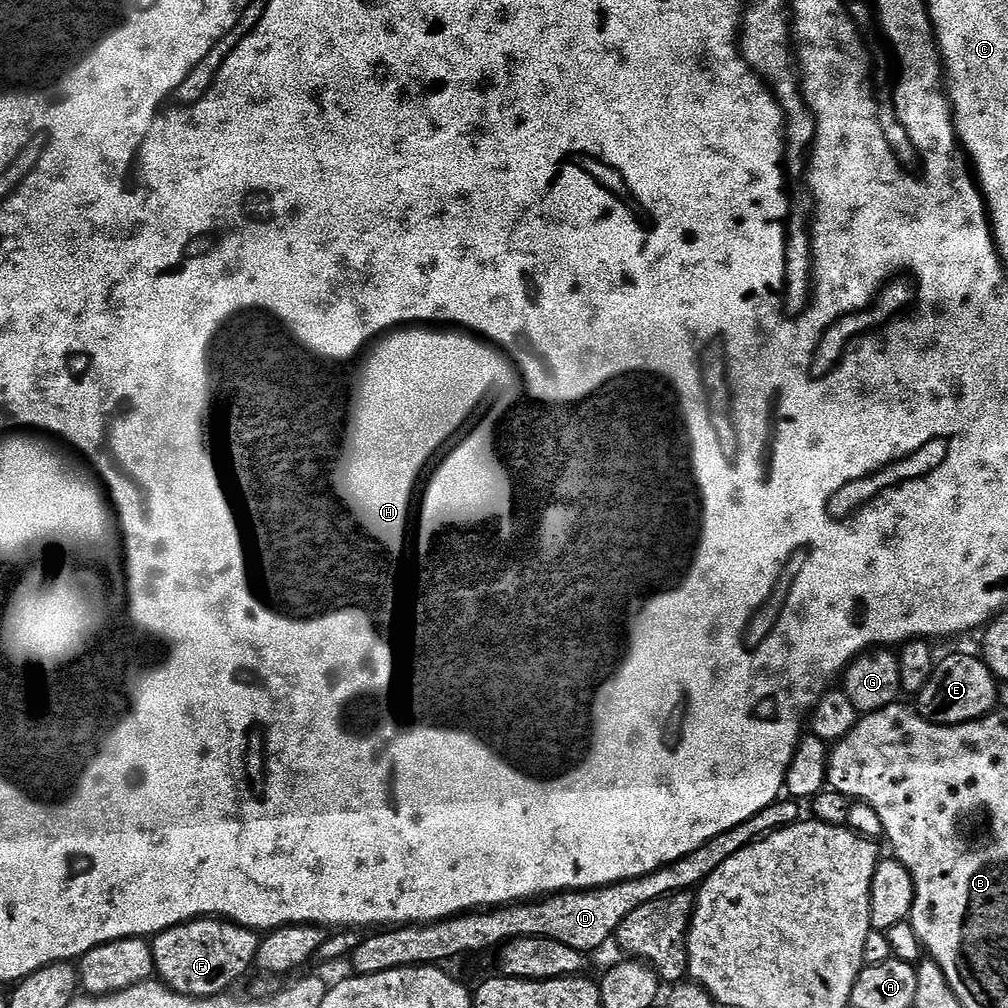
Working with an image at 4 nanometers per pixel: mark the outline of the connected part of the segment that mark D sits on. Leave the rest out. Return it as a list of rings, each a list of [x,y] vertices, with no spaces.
[[[781,798],[776,803],[766,806],[754,818],[742,822],[742,826],[734,826],[726,834],[718,834],[710,842],[694,850],[686,858],[678,858],[678,862],[667,864],[656,872],[639,876],[633,880],[623,880],[610,884],[607,888],[590,888],[583,892],[557,892],[551,896],[529,900],[518,904],[502,904],[499,908],[481,908],[475,912],[462,912],[459,916],[451,916],[445,920],[436,920],[433,924],[402,924],[388,926],[383,930],[368,934],[365,941],[355,950],[355,975],[369,976],[382,974],[386,970],[399,968],[419,968],[421,966],[444,966],[447,960],[456,960],[459,956],[468,956],[471,952],[488,952],[499,949],[510,940],[522,938],[550,938],[554,942],[562,942],[566,946],[574,946],[574,950],[585,954],[593,954],[607,940],[611,941],[616,932],[638,910],[638,906],[646,906],[646,902],[654,902],[663,896],[675,892],[692,892],[699,889],[726,858],[738,854],[755,840],[761,840],[776,832],[779,828],[788,828],[801,819],[801,805],[792,798]]]

